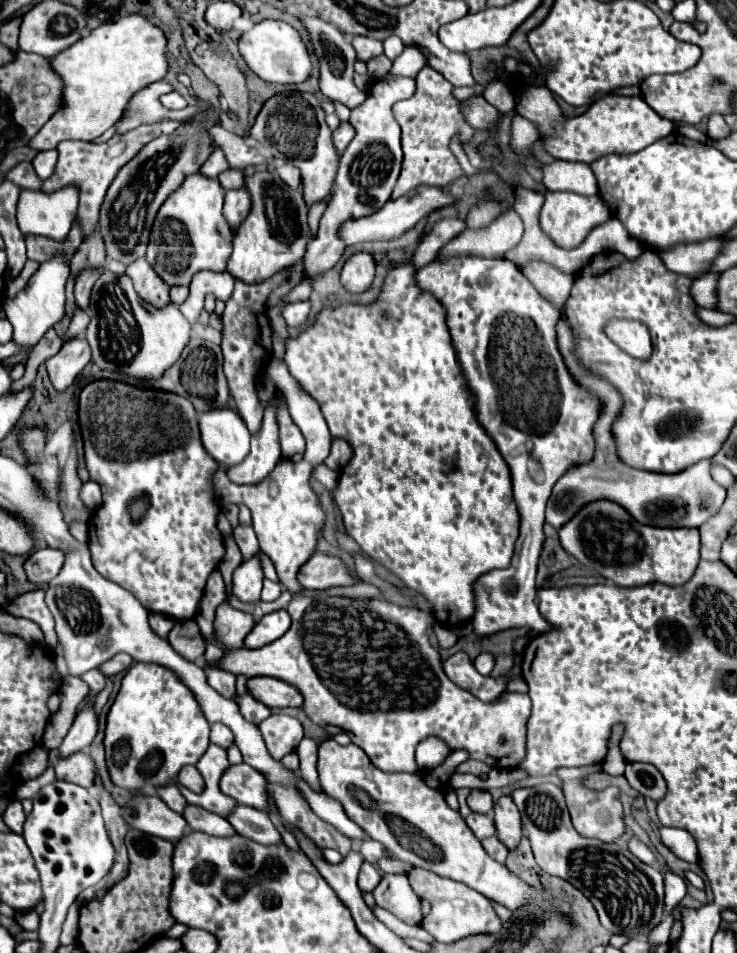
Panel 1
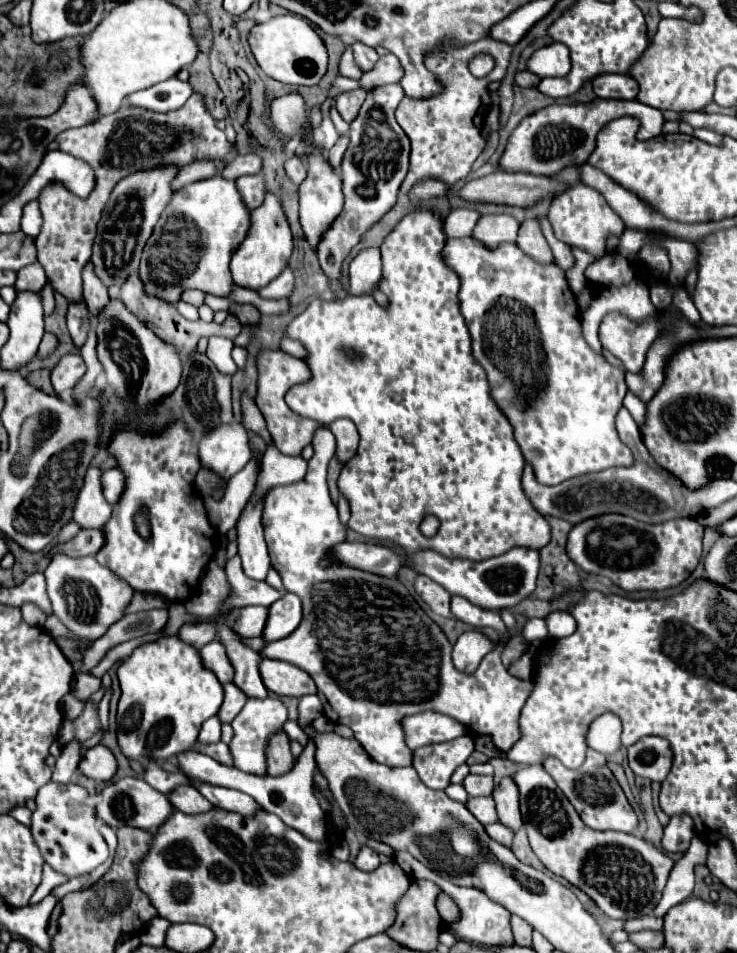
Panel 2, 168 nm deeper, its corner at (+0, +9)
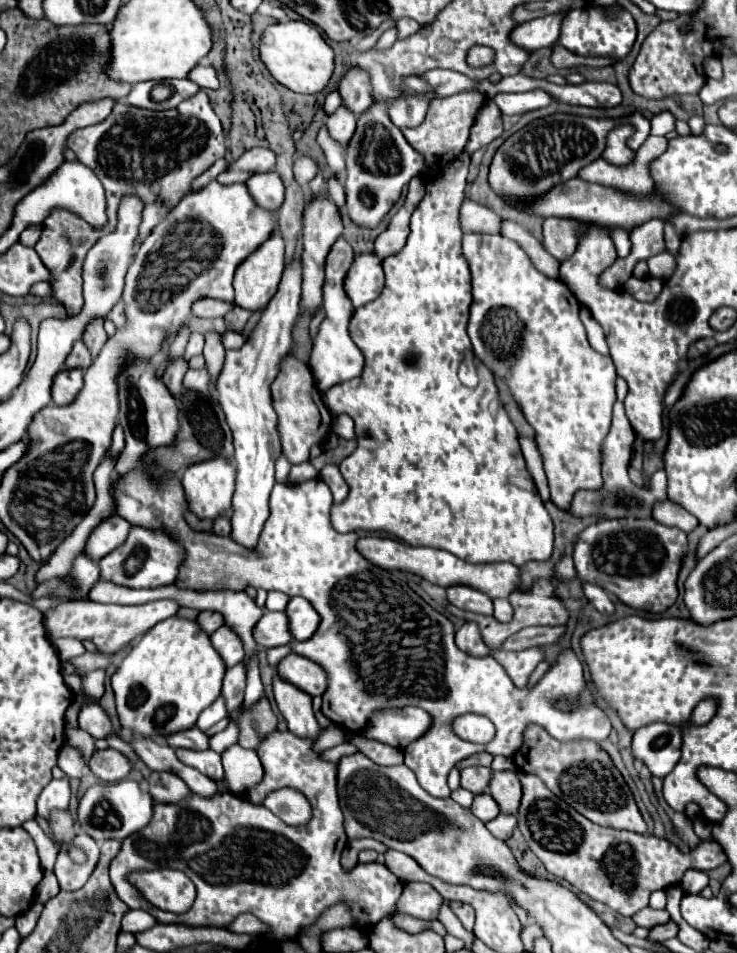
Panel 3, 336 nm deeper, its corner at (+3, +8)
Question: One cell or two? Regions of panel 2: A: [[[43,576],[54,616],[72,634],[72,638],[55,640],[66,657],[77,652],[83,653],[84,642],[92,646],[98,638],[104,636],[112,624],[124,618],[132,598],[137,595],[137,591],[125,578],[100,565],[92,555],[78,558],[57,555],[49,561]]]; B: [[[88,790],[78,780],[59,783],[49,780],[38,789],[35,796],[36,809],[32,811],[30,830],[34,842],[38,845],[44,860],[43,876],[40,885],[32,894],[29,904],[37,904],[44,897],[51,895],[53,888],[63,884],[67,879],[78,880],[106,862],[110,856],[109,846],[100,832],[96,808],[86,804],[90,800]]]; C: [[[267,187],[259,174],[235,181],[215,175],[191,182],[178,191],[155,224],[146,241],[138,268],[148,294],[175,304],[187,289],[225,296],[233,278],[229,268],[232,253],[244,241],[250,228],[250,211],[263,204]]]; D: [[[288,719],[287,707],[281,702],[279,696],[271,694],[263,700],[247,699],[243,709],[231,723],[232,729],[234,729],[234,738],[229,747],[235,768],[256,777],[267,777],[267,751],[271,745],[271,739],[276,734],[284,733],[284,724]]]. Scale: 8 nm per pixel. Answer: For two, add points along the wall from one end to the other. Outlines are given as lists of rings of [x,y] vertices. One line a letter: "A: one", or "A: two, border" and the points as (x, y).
A: one
B: two, border (45, 863), (56, 872), (62, 874), (66, 879)
C: two, border (235, 181), (235, 188), (249, 211)
D: one

